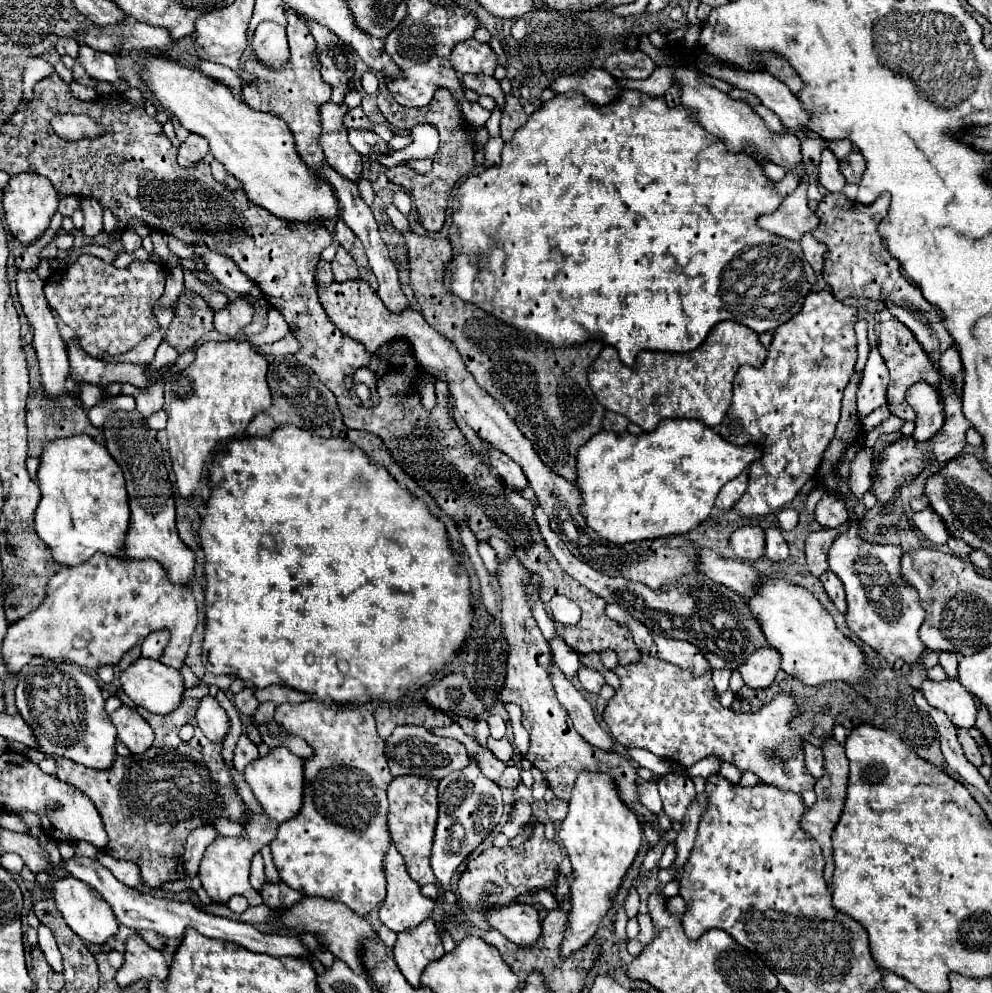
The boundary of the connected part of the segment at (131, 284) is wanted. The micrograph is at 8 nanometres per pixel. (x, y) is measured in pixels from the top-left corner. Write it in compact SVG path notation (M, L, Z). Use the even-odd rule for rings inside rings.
M80 254L78 260L64 272L54 272L44 286L50 308L54 308L60 320L78 334L84 352L98 360L102 360L104 354L116 356L132 350L140 340L158 328L152 306L162 292L162 264L136 260L120 270L90 254Z

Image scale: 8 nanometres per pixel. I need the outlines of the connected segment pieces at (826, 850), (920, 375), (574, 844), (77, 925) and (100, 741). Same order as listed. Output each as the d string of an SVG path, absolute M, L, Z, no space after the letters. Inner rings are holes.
M830 738L824 746L824 760L826 760L826 774L816 782L814 786L814 792L818 796L818 802L802 816L802 830L808 832L822 848L822 854L824 854L824 860L826 860L826 866L824 866L824 880L826 884L832 882L832 872L834 872L834 862L832 862L832 832L842 816L842 810L844 810L844 800L846 800L846 786L848 786L848 758L844 754L844 748L834 740Z
M882 310L880 312L880 324L878 324L878 332L880 332L880 338L878 338L878 352L880 356L884 358L888 370L890 370L890 384L888 384L888 392L886 392L886 398L888 398L888 408L894 416L902 418L902 420L914 420L916 418L916 412L912 410L912 406L906 404L904 400L904 392L908 390L908 386L920 382L920 380L926 380L928 384L936 386L938 388L938 372L932 368L926 352L922 350L922 346L914 340L912 332L900 322L896 320L888 310Z
M582 772L572 790L568 816L558 828L558 840L566 848L574 872L574 882L570 886L572 912L568 916L568 932L562 944L562 956L572 956L574 950L596 934L602 918L614 906L618 888L640 850L642 828L634 812L624 806L616 794L616 784L610 776Z
M64 876L52 884L52 894L54 894L54 902L56 902L58 912L62 914L62 918L70 926L70 930L74 934L78 934L84 942L104 944L110 936L116 934L118 922L116 922L112 908L104 902L104 898L94 888L88 888L88 884L76 880L72 876Z
M34 658L30 664L26 664L20 670L18 678L20 682L16 688L16 708L38 740L36 750L40 750L44 756L62 756L66 760L72 760L76 764L84 764L96 770L112 768L116 760L118 736L116 736L116 728L110 724L108 712L104 710L104 696L102 696L100 684L92 676L84 674L74 664L64 664L48 658Z

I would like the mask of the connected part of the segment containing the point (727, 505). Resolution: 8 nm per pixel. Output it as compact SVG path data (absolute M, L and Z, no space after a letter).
M742 472L738 478L734 478L732 482L728 482L728 484L720 490L720 494L718 494L718 498L716 498L716 506L722 508L722 510L734 508L734 504L742 498L746 486L748 486L748 474Z

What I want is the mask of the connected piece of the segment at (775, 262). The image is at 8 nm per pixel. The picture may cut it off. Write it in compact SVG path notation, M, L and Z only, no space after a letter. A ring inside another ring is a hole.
M580 92L556 94L552 100L548 100L546 104L542 104L542 106L526 120L526 124L514 134L514 140L510 140L510 142L504 144L500 166L486 168L482 174L470 176L466 182L462 182L462 186L460 186L460 190L458 190L460 208L454 210L454 214L452 214L454 222L452 222L449 231L458 231L460 236L456 236L456 238L462 238L463 247L462 252L460 252L460 250L456 252L454 260L452 260L450 266L448 266L448 268L450 268L450 270L448 270L448 288L450 288L458 298L462 298L464 302L476 304L476 306L482 308L484 312L488 312L488 314L492 314L492 316L496 316L496 318L500 318L500 320L512 324L512 326L518 326L518 328L522 328L522 330L526 330L526 332L534 332L534 334L542 336L544 340L552 342L554 346L578 344L578 342L584 342L584 340L588 340L588 338L599 338L604 344L614 346L614 348L618 350L618 354L620 354L620 360L622 360L624 364L628 364L628 366L634 364L634 358L636 358L636 354L638 354L640 350L662 350L662 352L664 352L664 350L666 350L666 352L688 352L688 350L690 350L690 352L692 352L692 350L696 350L696 346L702 344L702 340L708 336L708 332L714 328L714 324L724 322L724 320L740 322L740 324L748 326L748 328L750 328L752 332L756 332L756 334L774 332L778 326L782 326L786 320L790 320L794 314L800 312L800 308L802 308L802 304L804 304L804 298L810 294L812 286L816 284L816 274L814 274L814 270L810 268L810 264L806 262L806 258L804 258L804 254L802 254L800 242L790 242L790 240L780 238L780 236L776 236L776 234L768 234L766 230L762 230L762 228L756 224L756 220L758 220L760 214L764 216L764 214L768 214L768 212L774 212L774 210L782 204L782 196L774 190L774 182L764 174L760 162L758 162L758 160L752 160L752 156L748 156L746 152L728 152L728 150L724 148L724 144L722 144L720 140L716 140L716 136L712 136L710 132L706 132L706 130L704 130L698 122L694 122L694 120L696 120L696 118L694 118L692 112L688 112L688 108L684 108L684 106L670 108L664 98L660 98L660 96L654 98L654 96L648 96L648 94L644 94L644 92L640 92L640 96L620 96L620 98L616 98L614 102L606 104L606 106L594 106L594 104L588 102ZM784 276L790 276L790 278L796 276L798 282L784 288L784 284L780 282ZM764 318L780 318L780 322L778 322L778 326L760 326L760 324L764 324L764 322L762 322Z

